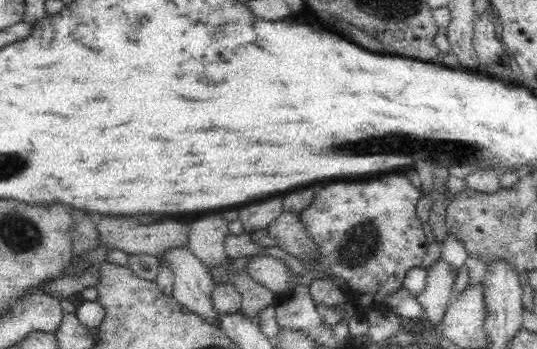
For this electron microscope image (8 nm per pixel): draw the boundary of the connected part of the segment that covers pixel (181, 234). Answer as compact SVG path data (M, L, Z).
M96 214L96 218L91 215L91 219L94 221L94 229L98 231L98 246L100 248L116 249L128 255L144 253L159 258L167 249L186 246L188 240L189 224L180 218L149 225L135 224L131 217L98 216Z

